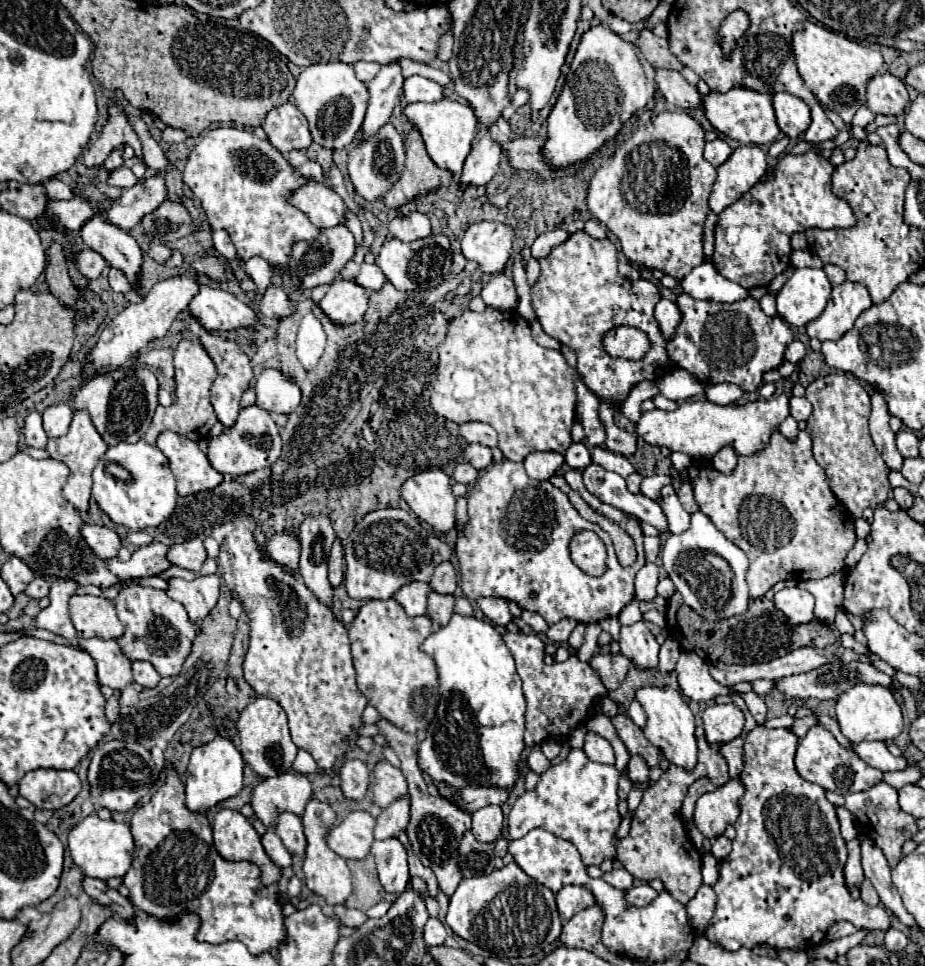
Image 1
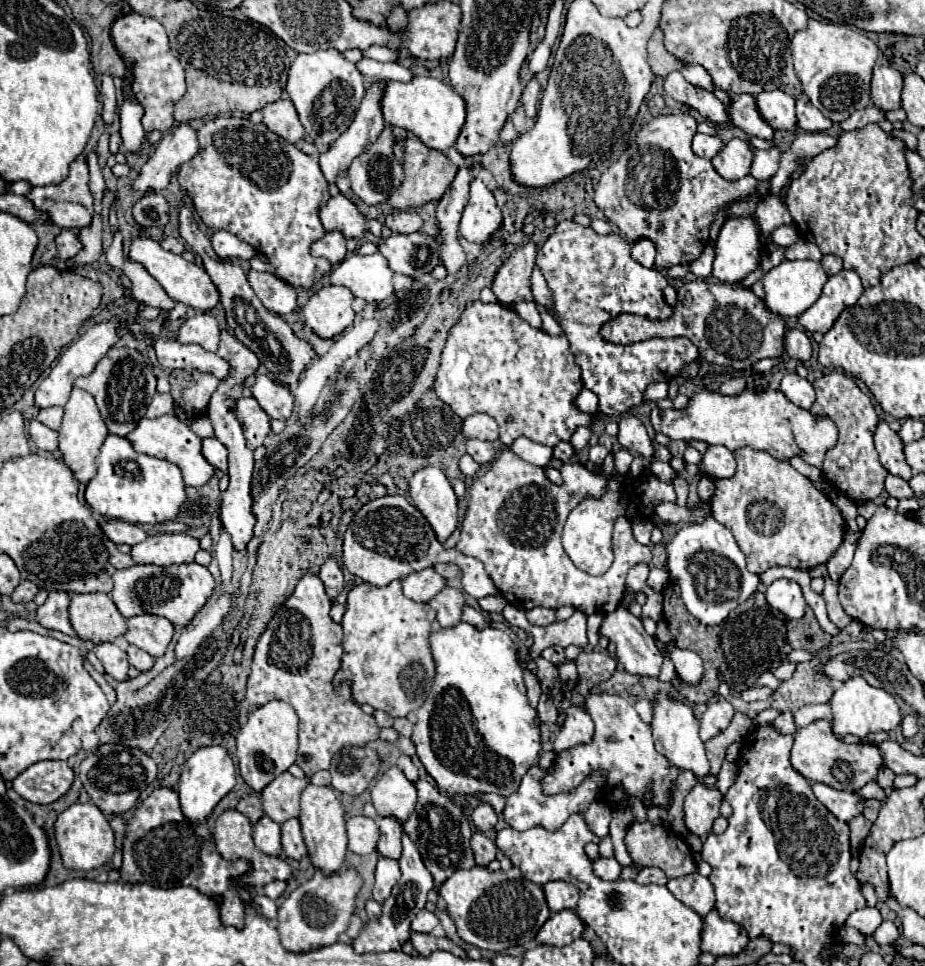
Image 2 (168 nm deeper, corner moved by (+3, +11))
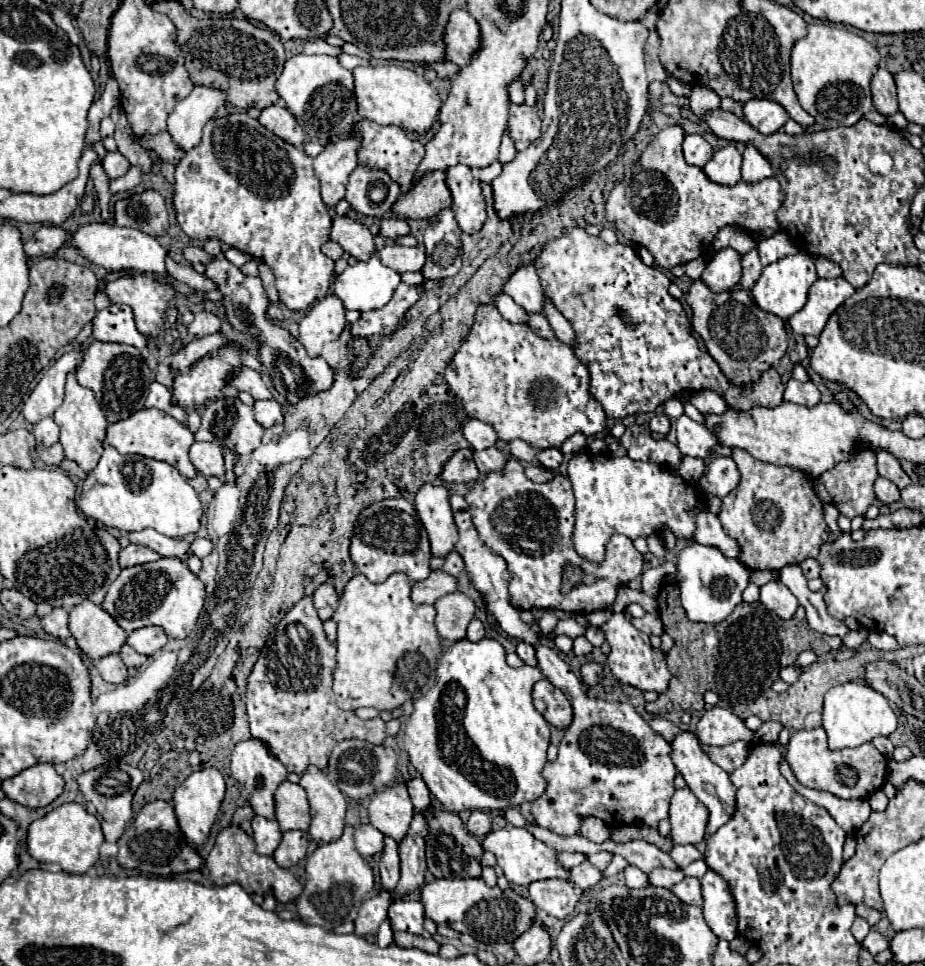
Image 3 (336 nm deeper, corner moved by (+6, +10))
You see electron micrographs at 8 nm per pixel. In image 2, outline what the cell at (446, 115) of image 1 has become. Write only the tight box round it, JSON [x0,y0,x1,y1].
[381,76,465,150]

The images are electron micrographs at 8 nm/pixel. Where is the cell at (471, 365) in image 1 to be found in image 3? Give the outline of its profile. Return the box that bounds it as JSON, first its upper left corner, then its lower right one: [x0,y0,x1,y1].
[446,305,606,449]

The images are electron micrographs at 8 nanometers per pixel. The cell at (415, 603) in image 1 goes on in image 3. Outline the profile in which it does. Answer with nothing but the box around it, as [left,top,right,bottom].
[412,571,458,603]

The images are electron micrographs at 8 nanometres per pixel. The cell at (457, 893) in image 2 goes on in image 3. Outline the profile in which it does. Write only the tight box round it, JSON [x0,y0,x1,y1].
[420,879,536,943]

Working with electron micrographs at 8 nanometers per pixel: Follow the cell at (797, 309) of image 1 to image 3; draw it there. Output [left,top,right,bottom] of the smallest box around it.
[752,253,818,319]

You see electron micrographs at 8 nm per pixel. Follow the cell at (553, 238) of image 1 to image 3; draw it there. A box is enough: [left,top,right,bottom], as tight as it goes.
[504,265,544,315]

